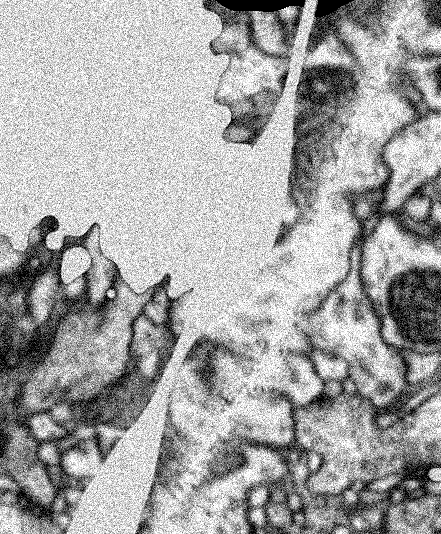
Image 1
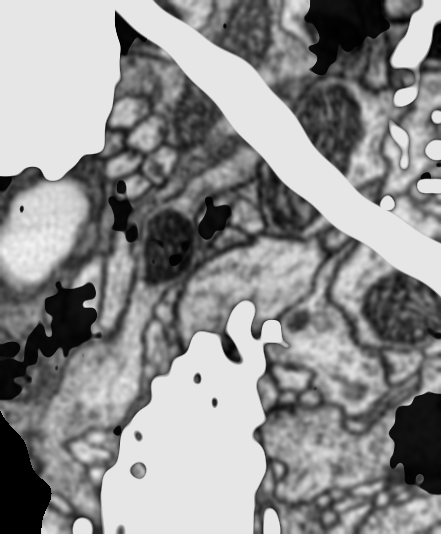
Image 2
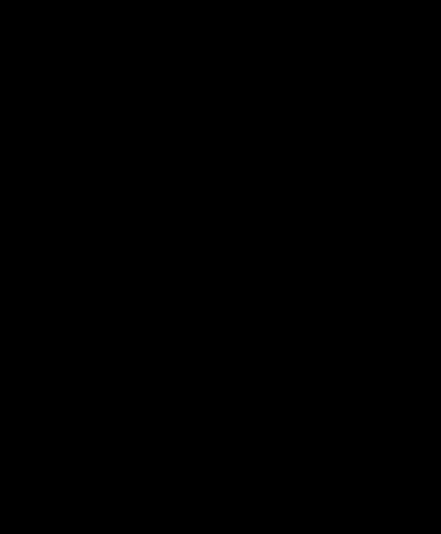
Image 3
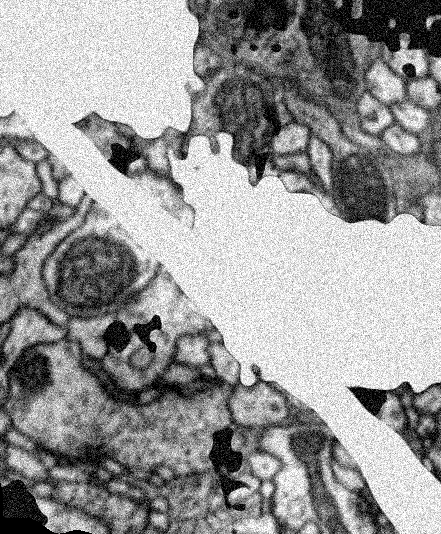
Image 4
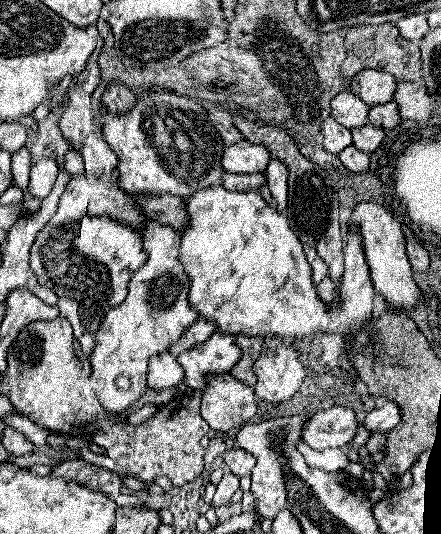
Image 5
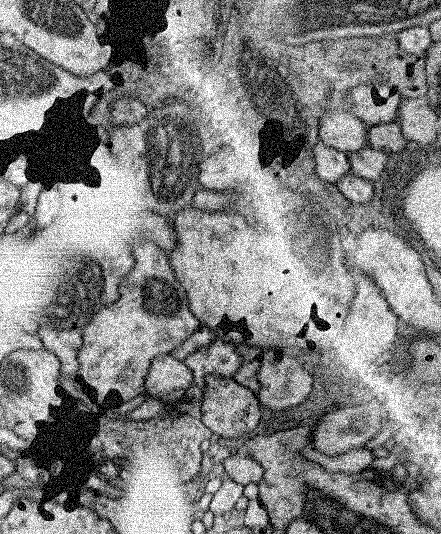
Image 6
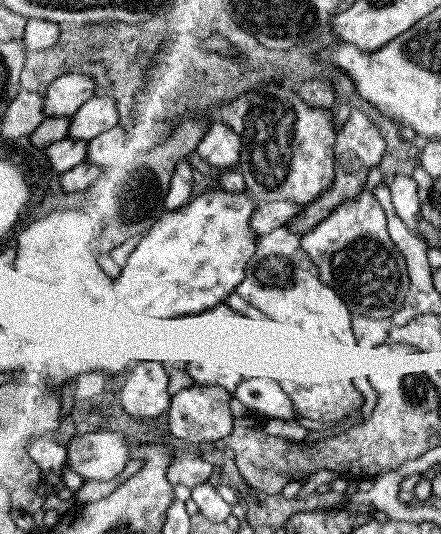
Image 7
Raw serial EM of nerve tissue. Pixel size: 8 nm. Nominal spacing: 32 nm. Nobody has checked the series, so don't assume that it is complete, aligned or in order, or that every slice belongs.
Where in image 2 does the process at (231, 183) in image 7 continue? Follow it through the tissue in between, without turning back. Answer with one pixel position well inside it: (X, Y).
(231, 236)

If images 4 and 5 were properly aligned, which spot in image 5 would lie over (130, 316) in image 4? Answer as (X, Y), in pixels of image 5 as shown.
(108, 339)

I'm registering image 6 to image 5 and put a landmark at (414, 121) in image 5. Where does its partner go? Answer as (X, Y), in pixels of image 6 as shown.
(415, 141)

